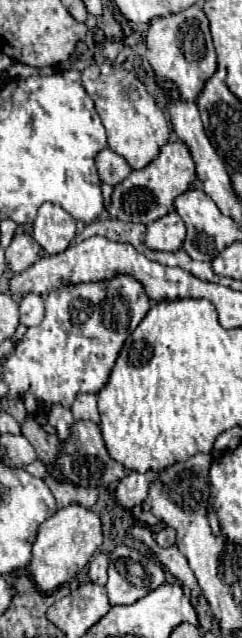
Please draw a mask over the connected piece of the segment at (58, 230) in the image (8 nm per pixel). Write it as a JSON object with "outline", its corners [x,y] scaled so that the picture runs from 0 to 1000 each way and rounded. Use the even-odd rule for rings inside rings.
{"outline":[[[194,317],[136,348],[136,373],[194,398],[244,398],[310,373],[310,345],[260,326]]]}

